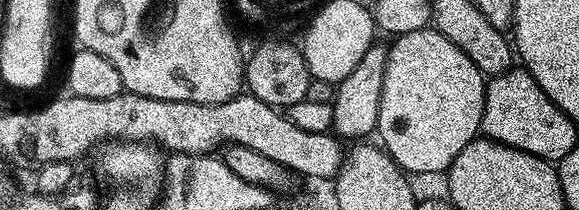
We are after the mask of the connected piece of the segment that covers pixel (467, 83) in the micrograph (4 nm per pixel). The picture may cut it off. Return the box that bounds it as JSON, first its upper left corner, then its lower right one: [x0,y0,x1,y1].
[376,26,486,173]

